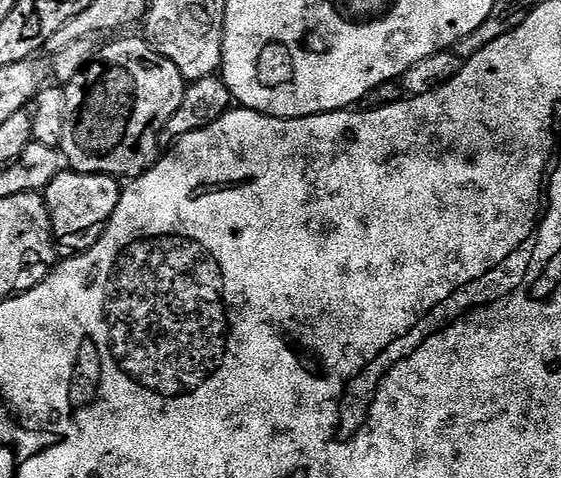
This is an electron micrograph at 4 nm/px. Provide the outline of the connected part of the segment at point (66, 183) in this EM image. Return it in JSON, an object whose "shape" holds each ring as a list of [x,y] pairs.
{"shape":[[[62,169],[56,180],[52,180],[52,184],[48,184],[44,191],[50,227],[57,245],[74,246],[78,242],[77,234],[105,227],[112,212],[116,212],[116,204],[120,204],[123,189],[123,183],[112,174],[85,174],[79,170]]]}

